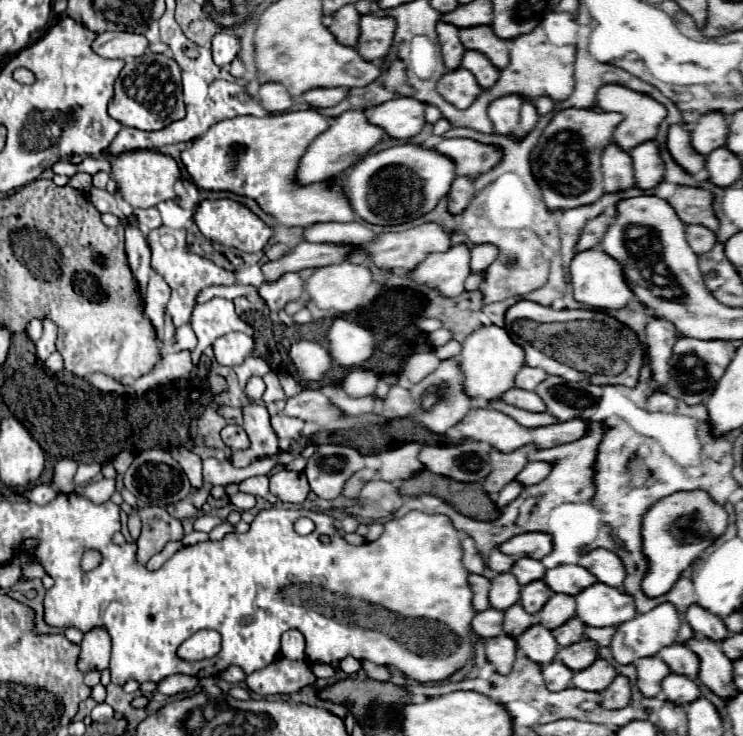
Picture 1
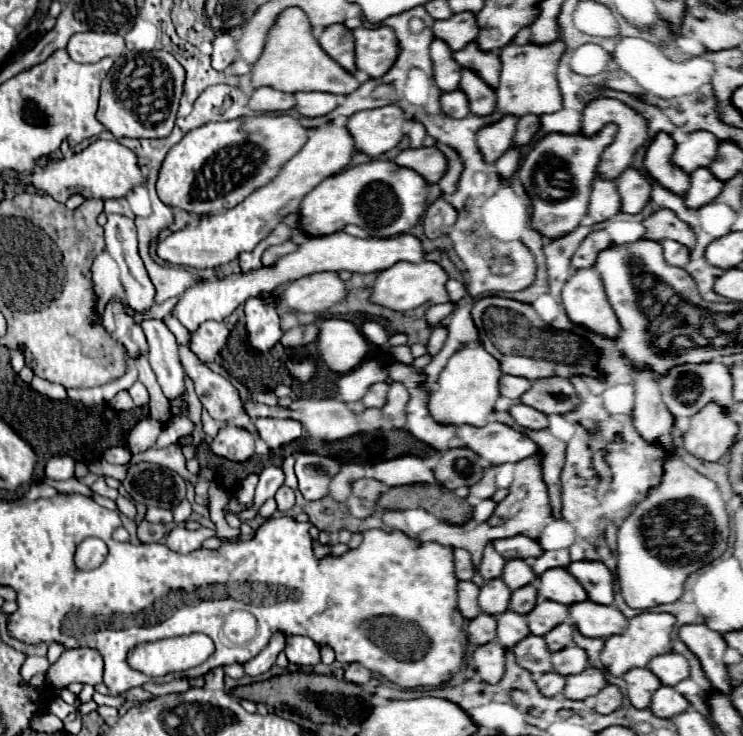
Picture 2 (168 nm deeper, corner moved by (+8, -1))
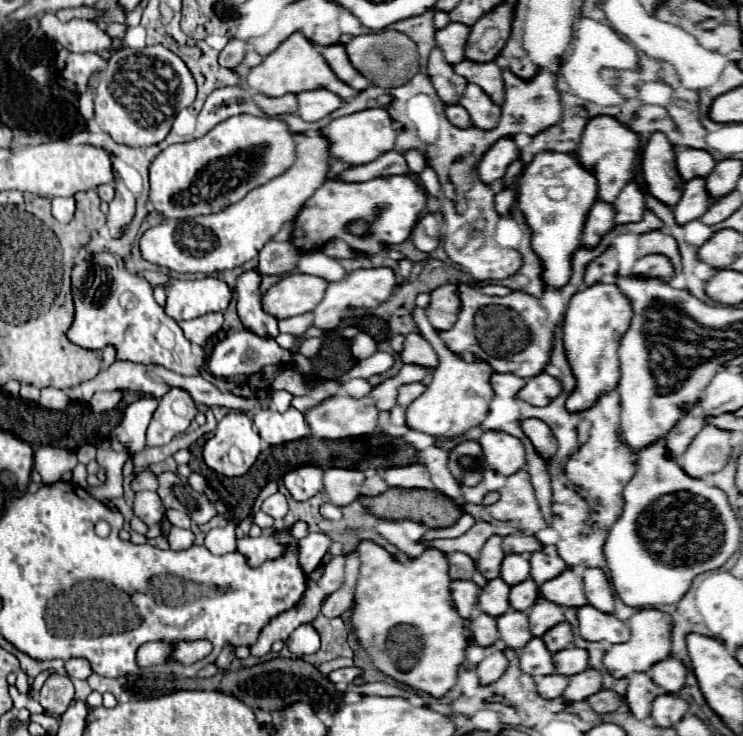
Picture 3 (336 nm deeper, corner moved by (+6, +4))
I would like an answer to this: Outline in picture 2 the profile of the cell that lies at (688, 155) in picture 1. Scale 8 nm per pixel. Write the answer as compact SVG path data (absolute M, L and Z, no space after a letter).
M660 132L652 140L644 166L652 174L654 180L658 180L664 188L668 188L674 194L686 194L690 188L690 176L686 172L680 172L676 164L672 164L672 152L676 148L676 142L672 140L670 134Z

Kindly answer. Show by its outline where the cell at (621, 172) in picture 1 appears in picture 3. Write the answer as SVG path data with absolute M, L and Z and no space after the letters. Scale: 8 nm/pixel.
M596 201L594 207L590 209L590 215L586 219L584 235L582 235L582 245L588 249L598 247L600 239L614 227L614 207L610 203Z

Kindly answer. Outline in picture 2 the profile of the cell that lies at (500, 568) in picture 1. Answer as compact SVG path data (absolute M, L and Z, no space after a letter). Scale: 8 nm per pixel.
M488 544L486 550L484 550L484 558L482 558L482 564L480 564L478 572L482 574L484 580L500 578L502 576L502 570L504 570L504 564L506 564L506 560L494 550L492 544Z

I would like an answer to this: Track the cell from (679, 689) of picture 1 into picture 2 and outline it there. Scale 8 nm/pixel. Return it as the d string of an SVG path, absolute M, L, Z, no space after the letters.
M660 686L654 692L652 704L650 704L650 710L660 718L672 718L688 708L690 708L690 702L672 686Z

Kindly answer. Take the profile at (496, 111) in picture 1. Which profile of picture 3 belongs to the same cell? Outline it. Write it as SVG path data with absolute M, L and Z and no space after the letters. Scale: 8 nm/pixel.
M504 137L504 139L496 141L478 165L480 181L486 183L486 185L492 185L492 183L500 181L504 177L508 165L514 163L516 159L518 159L518 147L512 139Z

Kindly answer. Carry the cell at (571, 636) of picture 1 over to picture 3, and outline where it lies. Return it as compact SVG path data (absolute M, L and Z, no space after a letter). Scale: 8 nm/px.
M560 623L560 625L552 627L550 631L546 631L546 635L542 635L542 641L550 653L562 651L572 645L572 629L568 623Z

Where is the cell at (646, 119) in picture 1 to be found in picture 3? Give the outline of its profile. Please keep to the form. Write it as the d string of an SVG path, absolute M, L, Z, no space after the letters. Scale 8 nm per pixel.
M594 117L584 129L580 147L578 147L578 163L586 167L596 177L598 183L598 199L604 203L614 203L618 193L632 181L632 167L636 159L636 151L640 147L640 139L634 131L624 127L620 121L612 117Z

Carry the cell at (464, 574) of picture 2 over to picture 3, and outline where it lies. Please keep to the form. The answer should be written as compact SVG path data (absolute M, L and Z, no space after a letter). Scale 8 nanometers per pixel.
M450 553L448 567L450 567L452 579L472 579L472 575L476 571L474 561L466 553Z

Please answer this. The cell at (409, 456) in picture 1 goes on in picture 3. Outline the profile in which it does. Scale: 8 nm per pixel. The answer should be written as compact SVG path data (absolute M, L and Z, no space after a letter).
M406 465L406 467L392 467L388 471L394 471L394 479L386 475L386 483L390 487L402 487L402 489L434 489L430 481L430 473L424 465Z

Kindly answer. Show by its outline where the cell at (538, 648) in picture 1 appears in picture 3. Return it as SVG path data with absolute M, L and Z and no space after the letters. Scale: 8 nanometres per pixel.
M534 637L526 647L518 649L518 657L520 657L520 669L532 677L554 673L552 653L546 649L540 637Z

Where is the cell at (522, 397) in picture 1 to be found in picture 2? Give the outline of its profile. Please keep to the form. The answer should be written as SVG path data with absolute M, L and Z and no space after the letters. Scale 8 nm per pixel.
M520 402L510 408L510 416L512 416L520 426L524 426L524 428L540 430L540 428L546 428L546 426L548 426L546 414L534 410L534 408L526 406L526 404L520 404Z

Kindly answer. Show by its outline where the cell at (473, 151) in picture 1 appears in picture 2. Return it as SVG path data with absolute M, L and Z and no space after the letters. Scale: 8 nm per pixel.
M422 146L422 148L408 148L402 150L396 158L396 164L406 166L422 174L430 184L438 184L448 168L446 156L436 146Z

